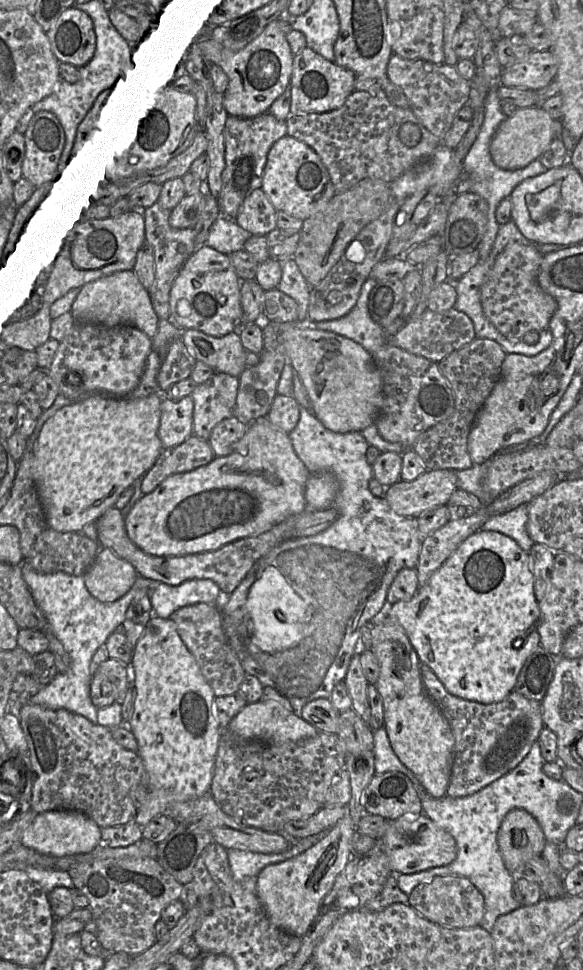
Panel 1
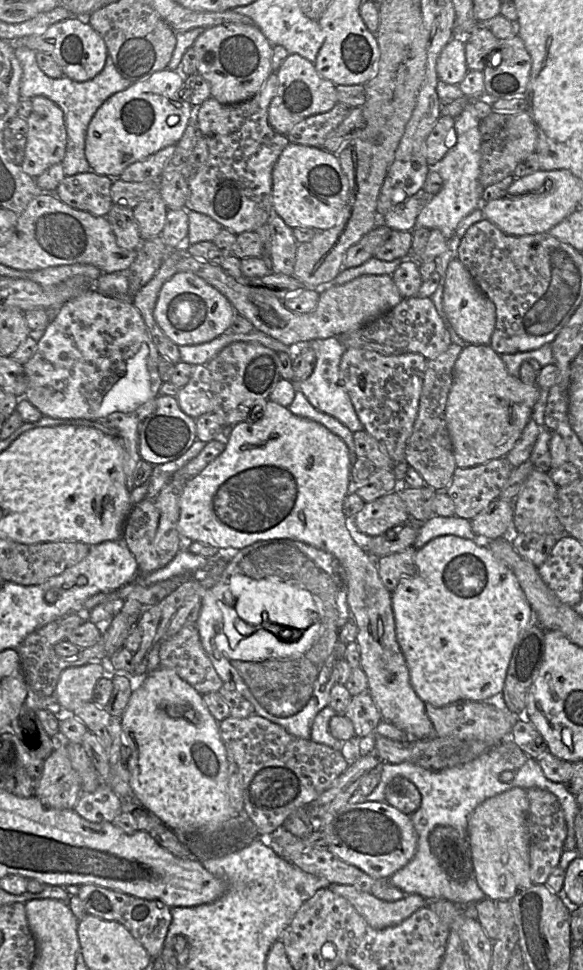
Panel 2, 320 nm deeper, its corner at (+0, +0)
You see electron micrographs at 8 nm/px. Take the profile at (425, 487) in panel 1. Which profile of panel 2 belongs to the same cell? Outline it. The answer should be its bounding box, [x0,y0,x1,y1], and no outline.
[353,491,410,537]

